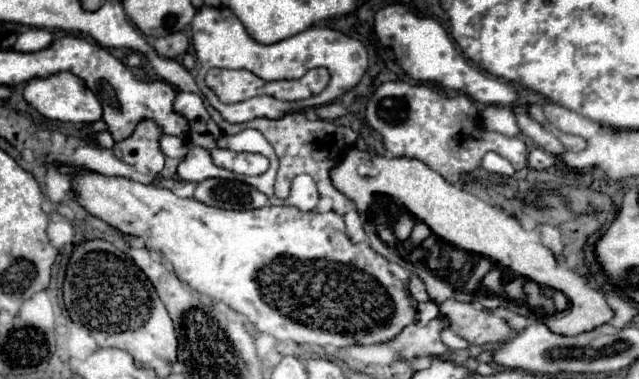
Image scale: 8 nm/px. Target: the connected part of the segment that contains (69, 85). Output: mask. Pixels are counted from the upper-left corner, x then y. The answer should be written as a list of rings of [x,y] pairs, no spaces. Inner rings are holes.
[[[58,72],[46,78],[32,78],[26,82],[24,88],[24,100],[36,108],[44,118],[50,120],[60,120],[60,122],[74,122],[74,124],[84,124],[84,122],[94,122],[100,120],[100,102],[92,94],[92,90],[80,80],[78,76],[70,72]]]

